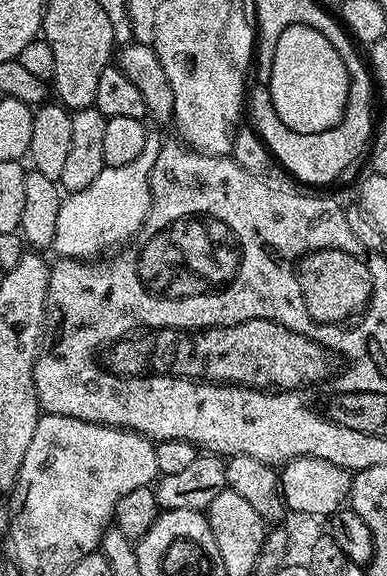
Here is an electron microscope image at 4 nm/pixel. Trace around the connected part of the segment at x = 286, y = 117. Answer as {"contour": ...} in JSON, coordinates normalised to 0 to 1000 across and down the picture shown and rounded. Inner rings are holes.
{"contour":[[[765,42],[742,45],[711,73],[711,94],[695,116],[690,172],[726,214],[773,233],[824,233],[855,226],[886,205],[902,161],[902,130],[876,87],[835,66],[824,52]]]}

